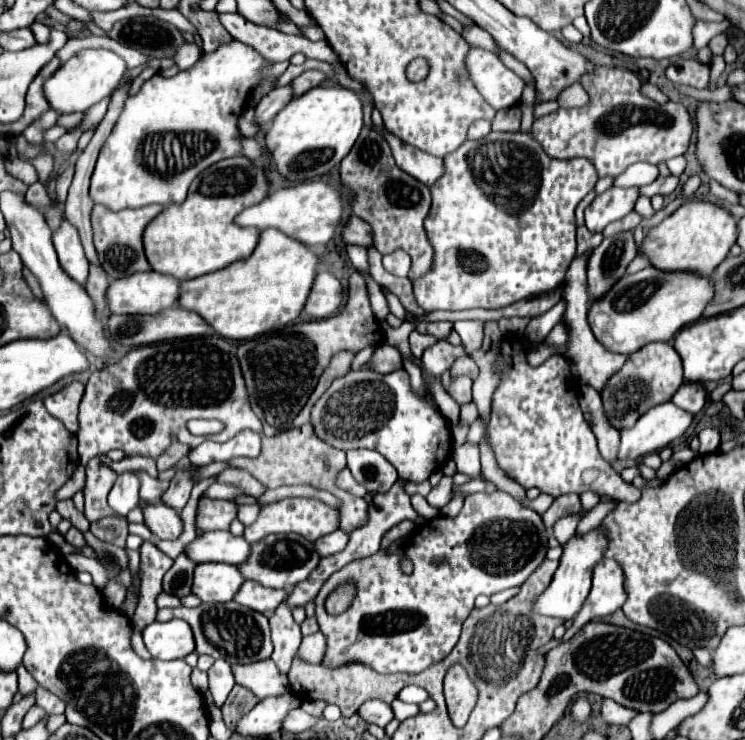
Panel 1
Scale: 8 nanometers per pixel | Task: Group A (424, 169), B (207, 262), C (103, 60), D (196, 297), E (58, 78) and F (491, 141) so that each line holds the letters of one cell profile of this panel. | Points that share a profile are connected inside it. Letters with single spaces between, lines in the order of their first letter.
A
B
C E
D
F

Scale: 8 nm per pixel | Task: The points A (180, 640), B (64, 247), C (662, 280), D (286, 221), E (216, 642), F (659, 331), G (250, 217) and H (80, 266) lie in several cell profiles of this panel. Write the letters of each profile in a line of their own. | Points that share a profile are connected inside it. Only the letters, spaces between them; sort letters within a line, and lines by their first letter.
A
B H
C F
D G
E

